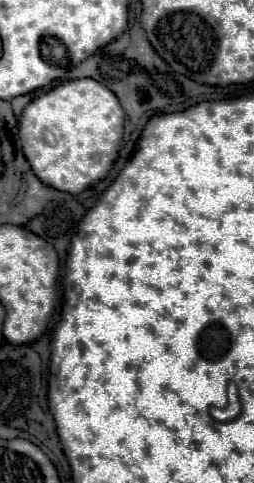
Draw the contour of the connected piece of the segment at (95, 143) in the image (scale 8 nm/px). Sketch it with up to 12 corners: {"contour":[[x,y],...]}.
{"contour":[[68,80],[22,112],[34,174],[78,194],[112,168],[124,110]]}

